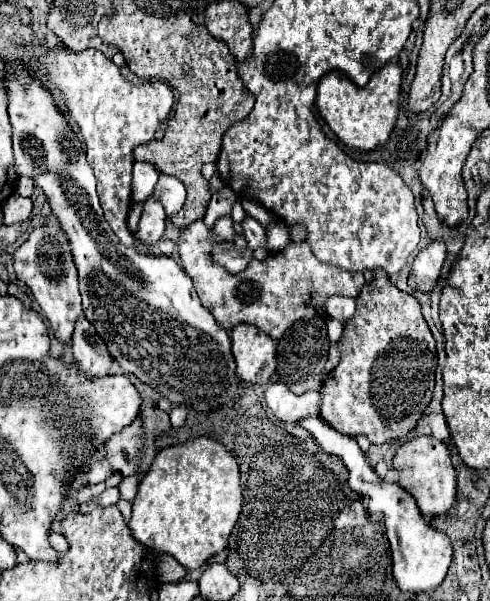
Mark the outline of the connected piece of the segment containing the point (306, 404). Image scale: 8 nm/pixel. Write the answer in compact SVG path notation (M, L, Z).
M272 383L268 387L268 407L278 419L296 423L306 415L320 415L320 393L306 391L304 395L294 395L284 383Z

